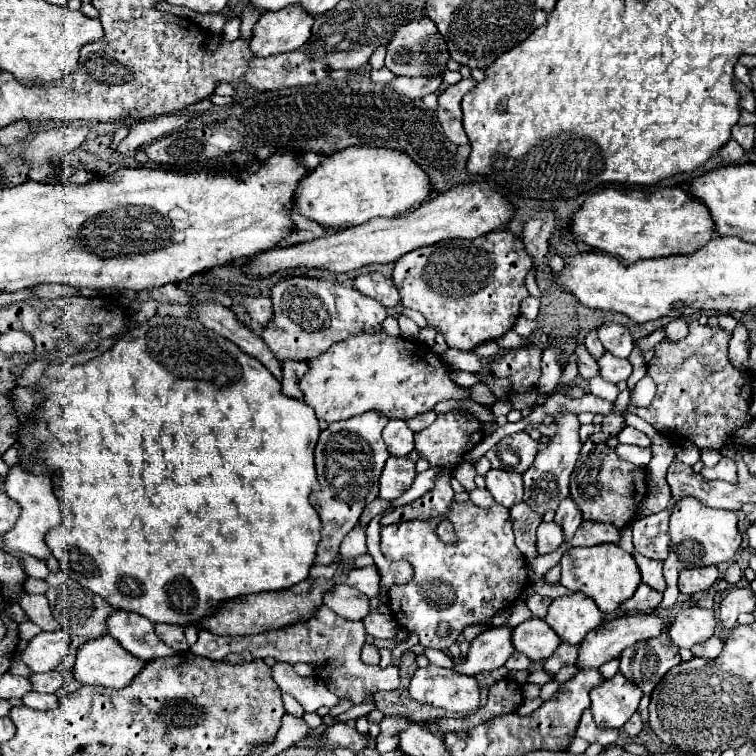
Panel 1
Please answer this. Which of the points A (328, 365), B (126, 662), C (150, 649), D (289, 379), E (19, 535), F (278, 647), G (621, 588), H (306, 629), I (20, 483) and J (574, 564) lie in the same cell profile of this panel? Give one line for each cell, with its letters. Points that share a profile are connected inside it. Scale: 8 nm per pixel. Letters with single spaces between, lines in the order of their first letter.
A
B
C
D
E I
F H
G J

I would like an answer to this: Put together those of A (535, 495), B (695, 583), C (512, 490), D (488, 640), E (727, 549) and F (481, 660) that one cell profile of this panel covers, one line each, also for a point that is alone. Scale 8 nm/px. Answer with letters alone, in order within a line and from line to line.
A
B
C
D F
E

